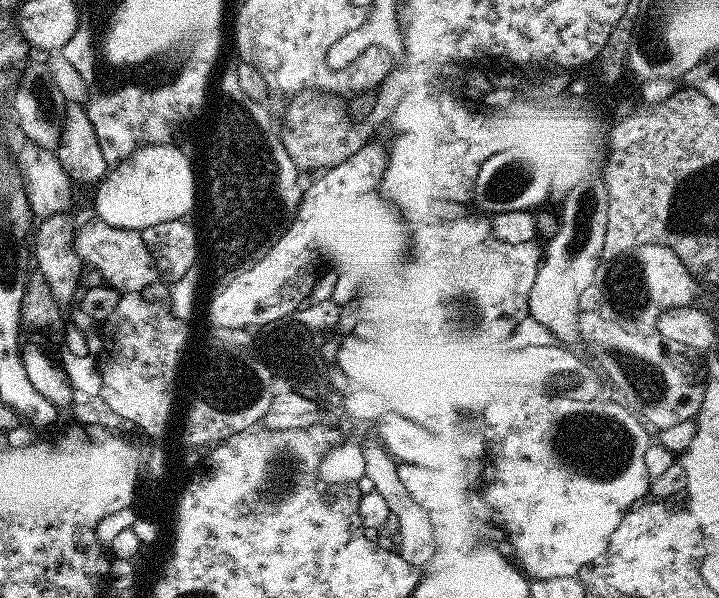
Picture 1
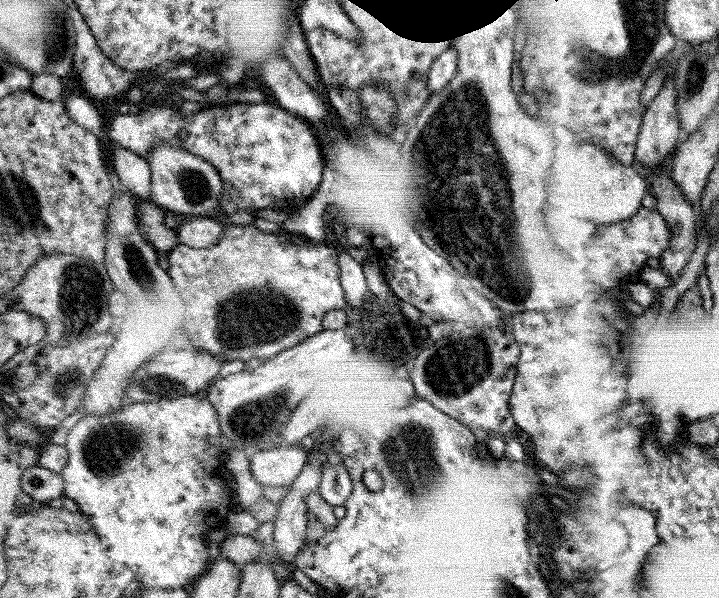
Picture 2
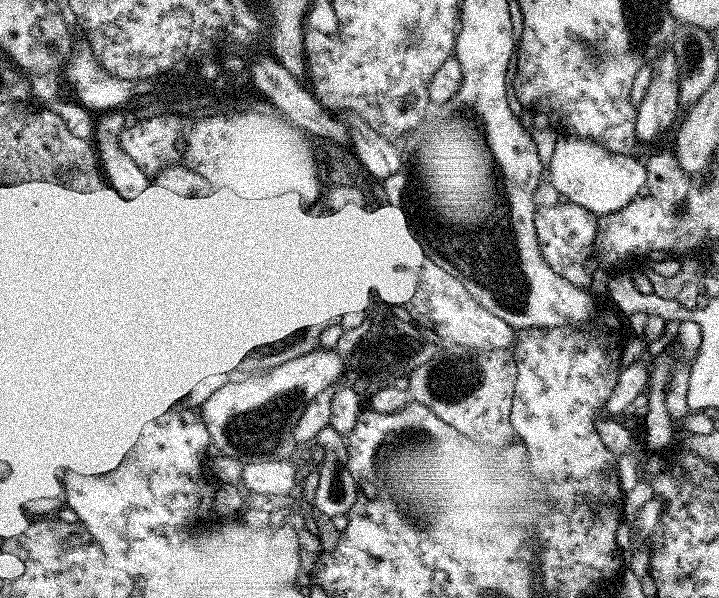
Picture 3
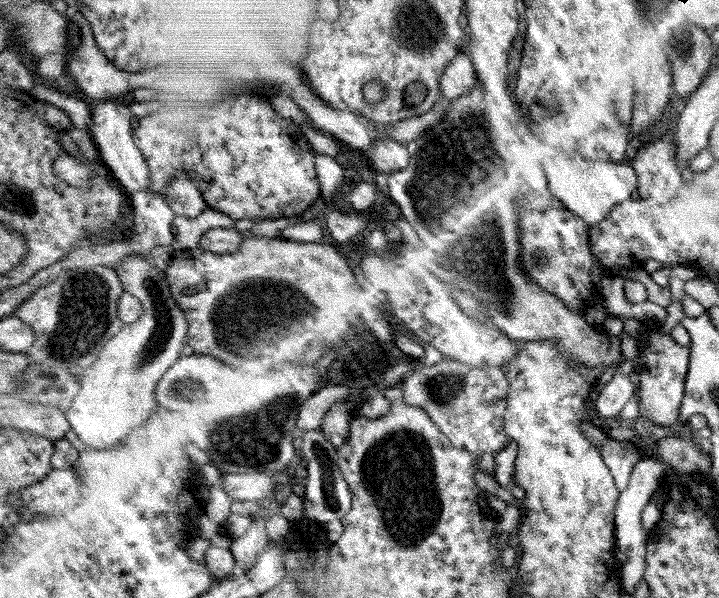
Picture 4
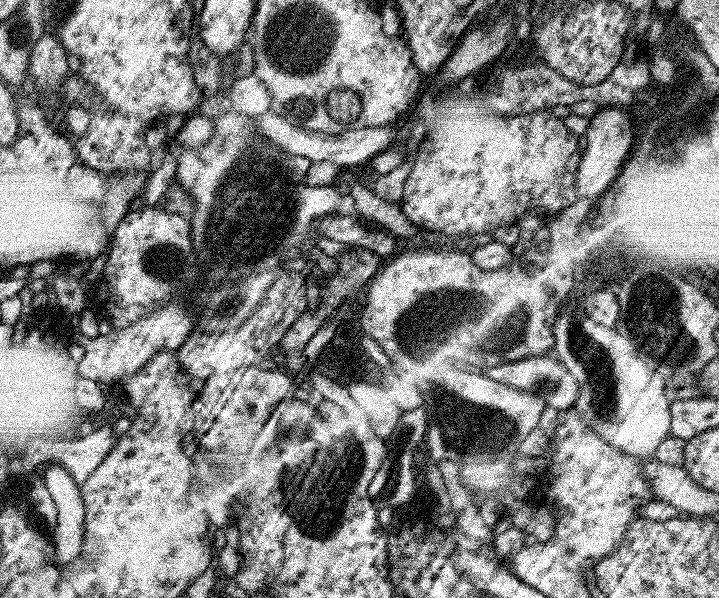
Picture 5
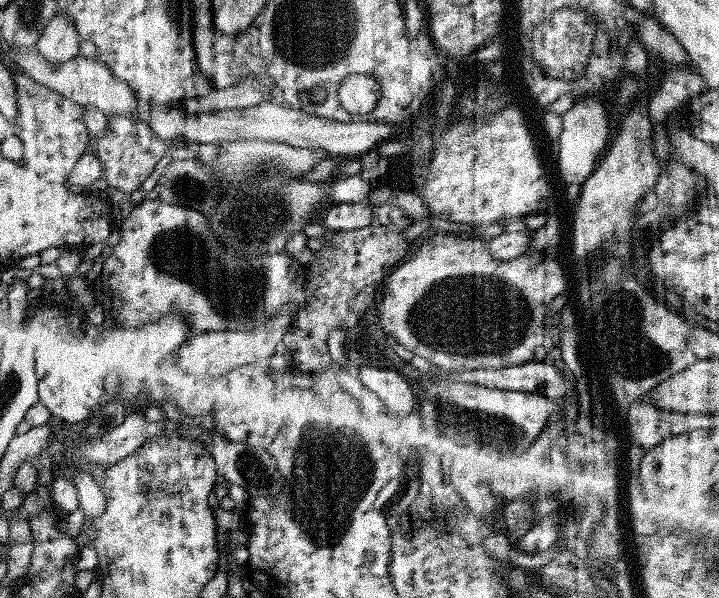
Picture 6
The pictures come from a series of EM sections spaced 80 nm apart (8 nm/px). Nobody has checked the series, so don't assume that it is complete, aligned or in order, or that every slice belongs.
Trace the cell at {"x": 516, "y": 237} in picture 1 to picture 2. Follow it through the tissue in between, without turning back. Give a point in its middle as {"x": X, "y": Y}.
{"x": 202, "y": 233}

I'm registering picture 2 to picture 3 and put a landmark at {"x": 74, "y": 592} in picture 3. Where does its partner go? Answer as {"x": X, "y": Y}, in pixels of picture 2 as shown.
{"x": 73, "y": 582}

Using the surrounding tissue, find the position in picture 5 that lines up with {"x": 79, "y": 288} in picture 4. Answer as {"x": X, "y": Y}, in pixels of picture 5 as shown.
{"x": 657, "y": 288}

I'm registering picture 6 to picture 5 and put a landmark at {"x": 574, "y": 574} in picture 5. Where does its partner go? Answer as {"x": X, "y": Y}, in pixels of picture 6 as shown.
{"x": 596, "y": 578}

